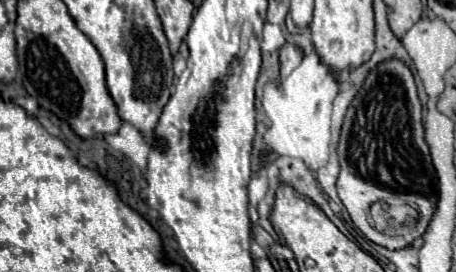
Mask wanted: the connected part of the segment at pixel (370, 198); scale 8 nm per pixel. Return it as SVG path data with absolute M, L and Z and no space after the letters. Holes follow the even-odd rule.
M387 59L375 65L365 77L363 87L351 101L339 139L339 179L337 193L349 211L355 227L381 247L405 247L405 241L419 239L437 207L437 173L431 163L423 135L421 101L411 69L401 59ZM399 197L413 203L419 221L407 235L385 235L369 223L369 209L377 201Z

